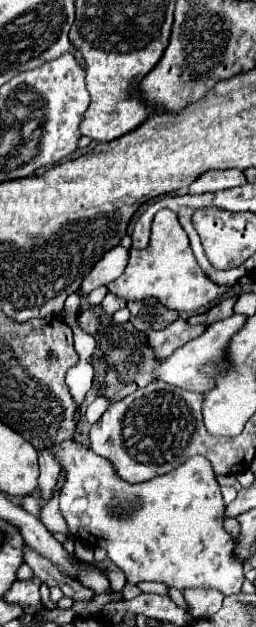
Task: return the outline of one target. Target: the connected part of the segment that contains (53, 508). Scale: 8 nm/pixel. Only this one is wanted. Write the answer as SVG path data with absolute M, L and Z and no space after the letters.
M63 473L59 477L59 487L55 490L55 497L46 503L40 512L40 519L48 531L69 535L68 526L59 510L59 493L63 483Z

